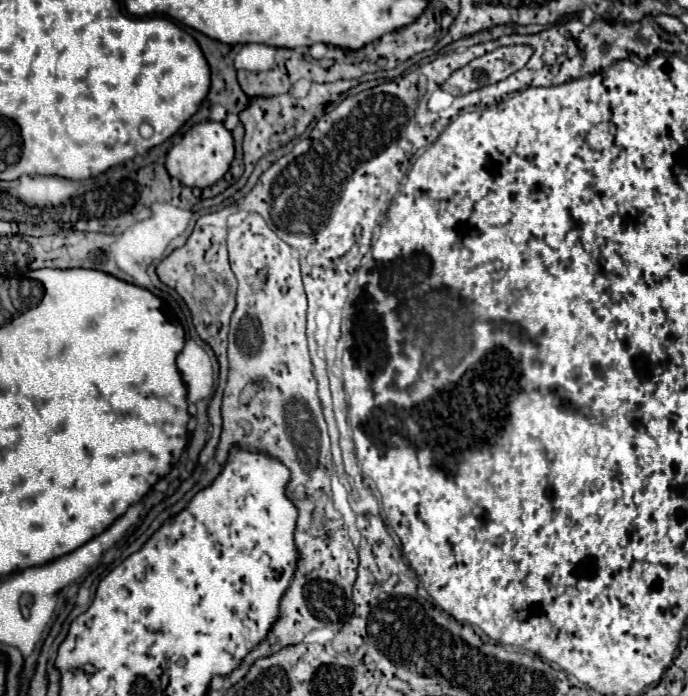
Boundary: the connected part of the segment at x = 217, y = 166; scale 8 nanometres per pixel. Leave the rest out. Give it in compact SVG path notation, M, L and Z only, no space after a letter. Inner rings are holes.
M202 121L184 133L182 141L176 143L166 155L166 169L170 177L182 181L188 187L210 187L224 177L234 159L232 133L218 121Z

